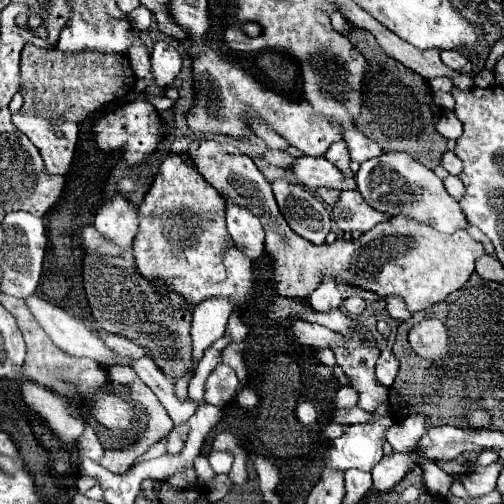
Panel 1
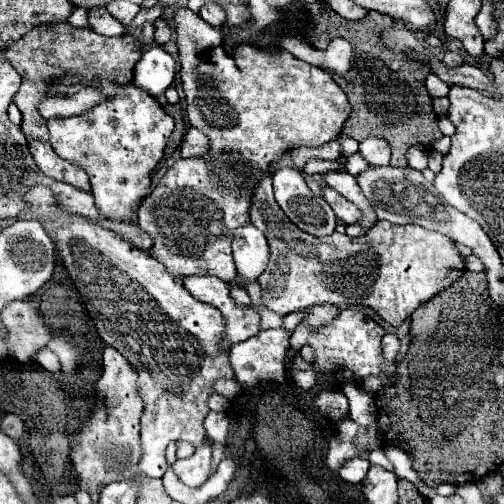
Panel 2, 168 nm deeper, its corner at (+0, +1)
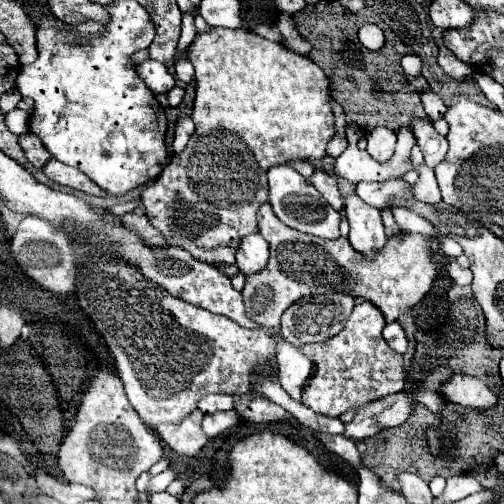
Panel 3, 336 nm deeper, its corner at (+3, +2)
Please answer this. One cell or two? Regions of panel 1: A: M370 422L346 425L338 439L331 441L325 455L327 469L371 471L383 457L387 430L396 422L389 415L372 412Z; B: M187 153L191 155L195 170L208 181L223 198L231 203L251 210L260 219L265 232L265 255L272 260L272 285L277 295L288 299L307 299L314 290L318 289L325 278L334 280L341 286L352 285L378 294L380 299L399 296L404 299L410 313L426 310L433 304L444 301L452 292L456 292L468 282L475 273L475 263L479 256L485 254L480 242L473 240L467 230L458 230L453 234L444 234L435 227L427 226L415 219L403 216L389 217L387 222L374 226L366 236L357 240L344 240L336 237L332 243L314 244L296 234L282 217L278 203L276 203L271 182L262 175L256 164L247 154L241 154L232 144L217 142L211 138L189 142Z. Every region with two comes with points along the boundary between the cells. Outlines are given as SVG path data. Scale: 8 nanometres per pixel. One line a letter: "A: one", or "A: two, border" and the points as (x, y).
A: one
B: one

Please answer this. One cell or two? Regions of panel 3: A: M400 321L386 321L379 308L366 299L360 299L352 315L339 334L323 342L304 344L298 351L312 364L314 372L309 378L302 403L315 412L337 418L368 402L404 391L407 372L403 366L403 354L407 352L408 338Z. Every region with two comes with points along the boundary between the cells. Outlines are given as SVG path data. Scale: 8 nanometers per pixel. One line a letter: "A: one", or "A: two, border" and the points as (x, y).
A: two, border (387, 322), (382, 327), (381, 335), (393, 350), (402, 354)

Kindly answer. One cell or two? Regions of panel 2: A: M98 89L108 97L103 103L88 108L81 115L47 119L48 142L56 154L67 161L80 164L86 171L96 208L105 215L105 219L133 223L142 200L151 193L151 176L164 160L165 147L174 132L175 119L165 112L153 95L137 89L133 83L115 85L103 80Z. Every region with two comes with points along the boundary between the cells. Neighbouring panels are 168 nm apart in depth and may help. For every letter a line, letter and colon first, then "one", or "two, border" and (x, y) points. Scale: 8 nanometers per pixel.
A: one

